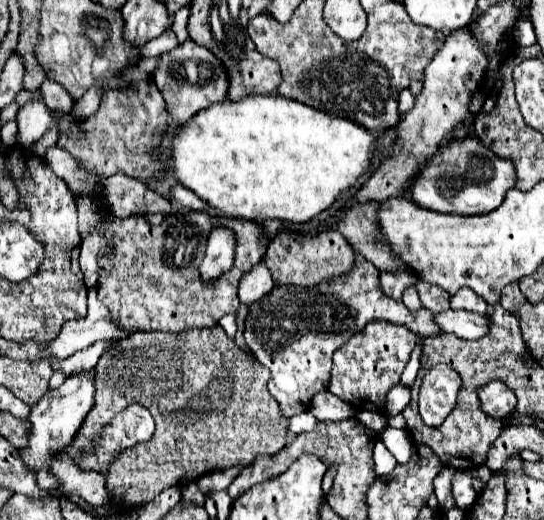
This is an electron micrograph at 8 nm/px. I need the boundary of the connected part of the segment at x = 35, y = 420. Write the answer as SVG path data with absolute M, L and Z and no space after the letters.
M79 371L73 373L65 379L65 383L57 389L51 389L43 395L43 399L33 405L29 421L31 421L31 433L29 433L29 445L25 449L21 449L23 461L27 467L31 467L37 473L37 483L43 489L55 491L57 489L57 481L55 477L49 473L49 461L63 451L65 445L71 443L71 439L77 435L85 415L91 411L93 403L95 403L95 371Z

